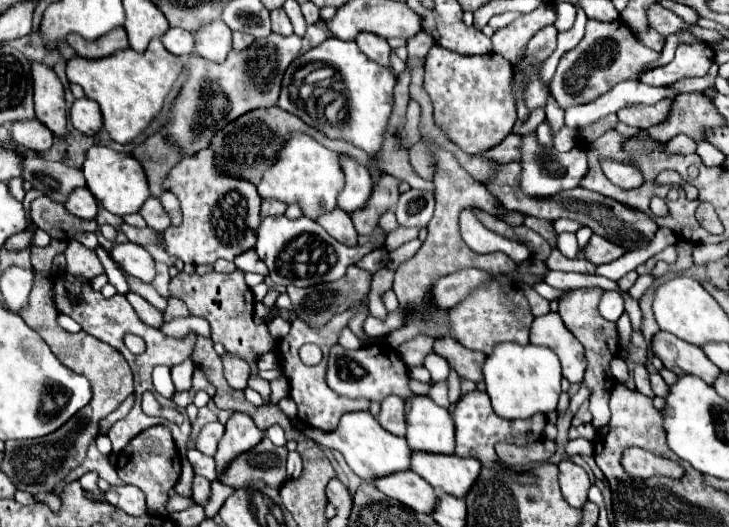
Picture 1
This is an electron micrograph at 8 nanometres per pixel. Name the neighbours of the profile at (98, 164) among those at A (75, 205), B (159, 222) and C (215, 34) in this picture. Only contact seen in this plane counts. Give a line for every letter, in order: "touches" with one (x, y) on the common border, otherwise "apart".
A: touches (91, 192)
B: touches (143, 204)
C: apart

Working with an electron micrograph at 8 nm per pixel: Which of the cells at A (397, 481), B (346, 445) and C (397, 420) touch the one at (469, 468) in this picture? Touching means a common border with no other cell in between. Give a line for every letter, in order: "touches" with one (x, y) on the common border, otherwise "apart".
A: touches (424, 479)
B: touches (410, 459)
C: apart

